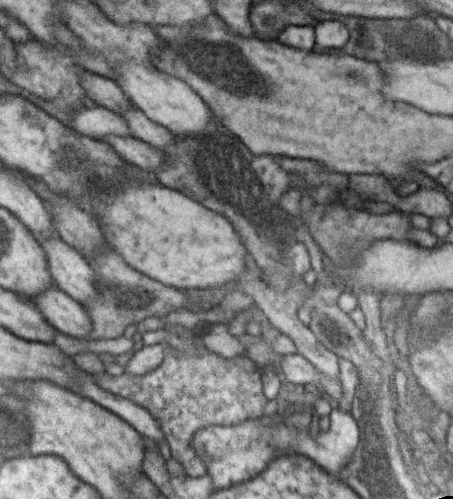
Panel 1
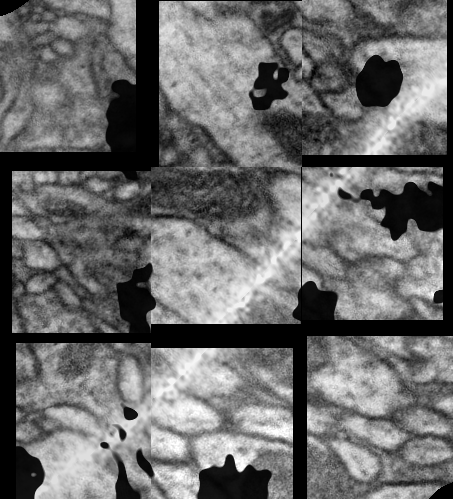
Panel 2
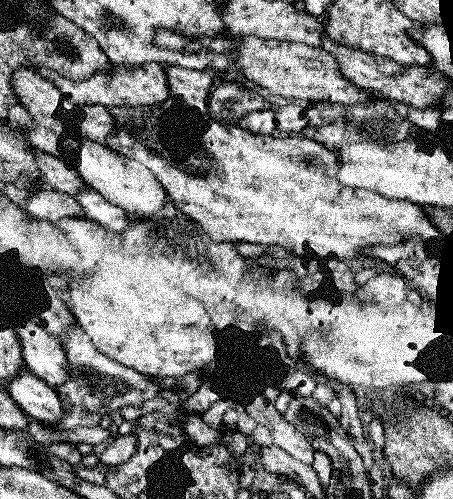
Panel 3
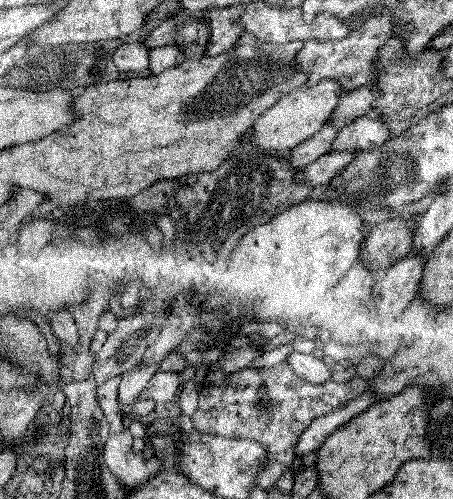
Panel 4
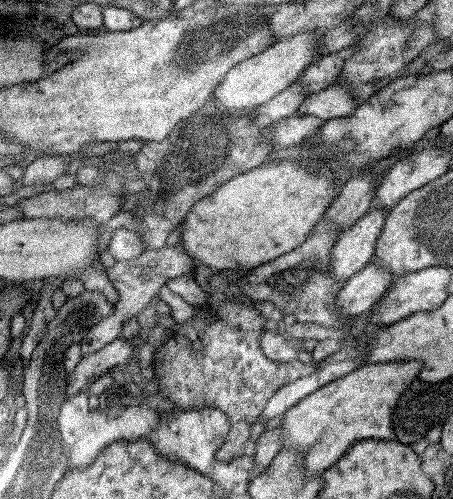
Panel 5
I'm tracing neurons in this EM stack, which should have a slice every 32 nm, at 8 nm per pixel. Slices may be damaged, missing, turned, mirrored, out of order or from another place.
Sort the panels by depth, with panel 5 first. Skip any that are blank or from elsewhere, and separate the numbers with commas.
5, 3, 1, 4, 2

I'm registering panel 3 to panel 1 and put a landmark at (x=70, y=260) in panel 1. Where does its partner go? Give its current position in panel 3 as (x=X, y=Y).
(x=47, y=348)

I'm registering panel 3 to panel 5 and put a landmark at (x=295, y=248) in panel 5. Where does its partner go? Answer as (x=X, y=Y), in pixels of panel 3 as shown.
(x=99, y=352)

